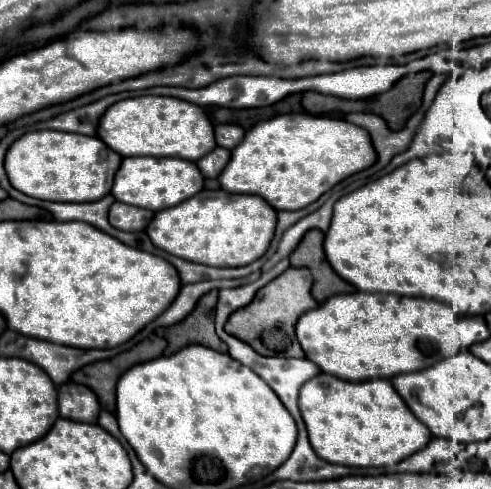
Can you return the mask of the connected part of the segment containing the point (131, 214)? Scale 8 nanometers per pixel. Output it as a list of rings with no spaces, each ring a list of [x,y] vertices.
[[[115,202],[109,210],[109,222],[111,226],[125,230],[125,232],[141,232],[147,228],[147,222],[151,222],[153,212],[143,210],[139,206]]]

